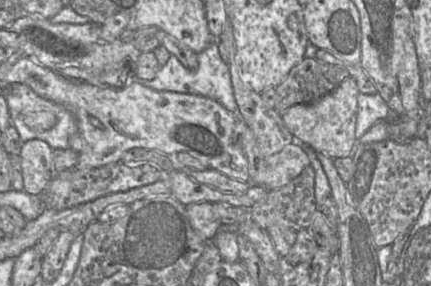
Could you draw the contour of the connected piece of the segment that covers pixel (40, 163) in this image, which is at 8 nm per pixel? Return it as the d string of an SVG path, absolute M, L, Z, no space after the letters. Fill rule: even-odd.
M39 139L23 143L20 151L24 191L40 195L55 172L53 169L52 148Z

